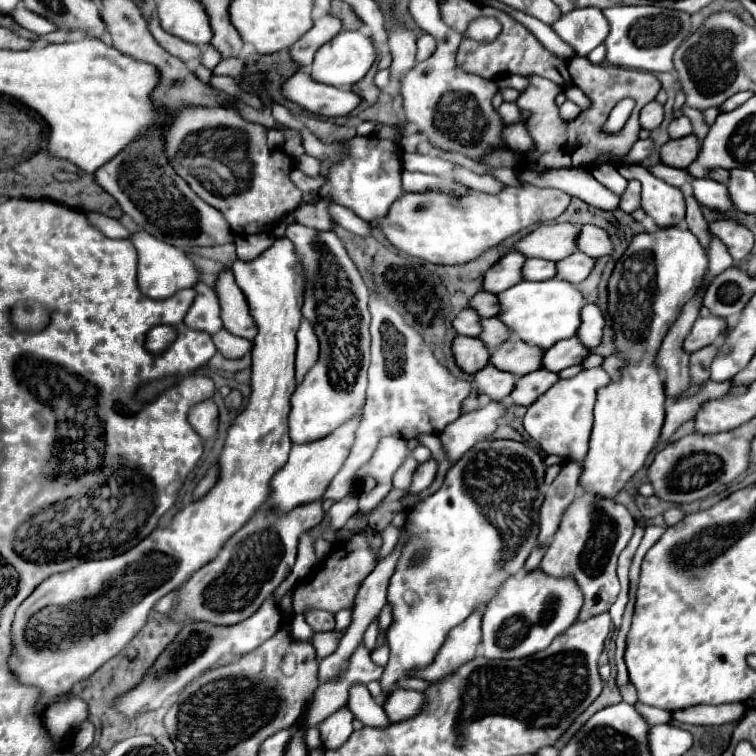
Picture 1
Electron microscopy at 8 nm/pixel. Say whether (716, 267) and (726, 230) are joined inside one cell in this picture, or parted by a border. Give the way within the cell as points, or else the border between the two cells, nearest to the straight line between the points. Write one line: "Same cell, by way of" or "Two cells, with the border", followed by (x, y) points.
Two cells, with the border (711, 234), (718, 236), (727, 245), (730, 257), (734, 260), (735, 264)

